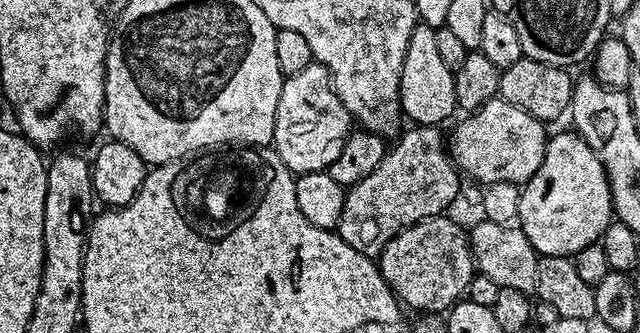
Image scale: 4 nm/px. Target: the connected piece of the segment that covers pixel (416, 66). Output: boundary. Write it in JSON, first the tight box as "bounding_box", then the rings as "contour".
{"bounding_box":[401,22,458,127],"contour":[[[418,22],[417,28],[411,33],[411,41],[407,45],[407,57],[403,57],[401,110],[404,118],[410,124],[423,127],[444,124],[444,119],[452,111],[458,110],[455,101],[454,74],[451,69],[447,69],[447,64],[442,61],[437,51],[434,28]]]}

